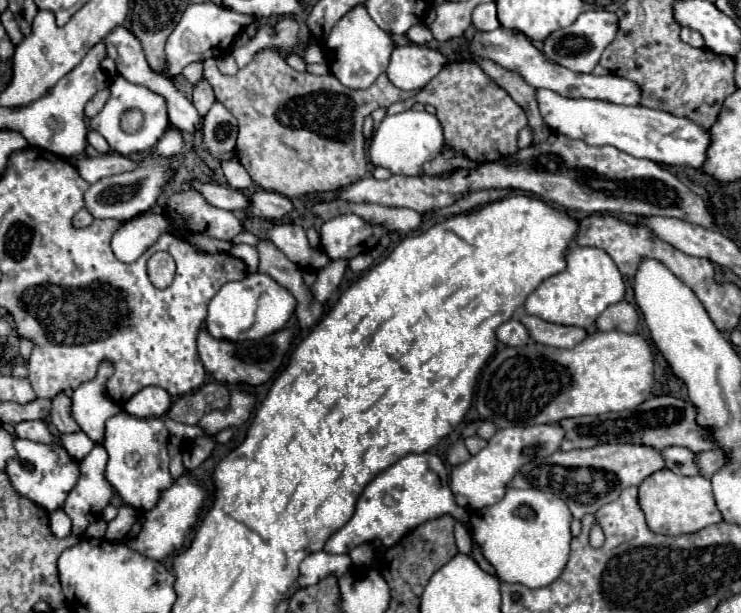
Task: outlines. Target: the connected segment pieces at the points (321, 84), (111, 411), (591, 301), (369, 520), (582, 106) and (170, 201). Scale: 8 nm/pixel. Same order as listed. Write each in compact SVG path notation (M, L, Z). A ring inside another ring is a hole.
M273 48L257 52L235 76L223 76L213 58L207 58L203 64L205 78L213 86L215 98L223 102L239 122L235 150L239 162L255 184L287 198L333 194L361 180L367 172L365 138L361 134L365 116L415 94L395 88L385 74L367 90L351 90L333 74L315 76L309 72L295 72ZM299 130L305 130L305 136ZM309 132L311 136L307 136Z
M101 362L95 380L81 384L73 391L71 410L75 410L75 422L82 425L83 432L95 444L103 442L105 420L121 410L121 406L109 400L105 394L105 382L109 376L111 376L111 362Z
M571 246L565 254L567 268L539 284L525 300L525 312L541 320L561 324L561 326L579 326L583 330L595 330L597 316L611 304L617 304L625 296L625 282L605 250ZM587 326L587 328L585 328Z
M407 454L397 460L393 466L383 470L373 482L367 484L363 494L357 500L357 508L353 518L337 530L325 544L325 552L331 554L347 554L359 544L379 540L383 546L393 546L415 526L439 518L443 514L451 514L465 528L469 526L469 514L455 502L455 496L449 488L449 472L443 460L435 454Z
M535 90L535 96L539 102L539 112L549 128L569 138L579 138L591 146L609 144L621 152L659 164L699 168L705 162L709 134L687 118L643 106L619 106L613 102L599 102L589 98L563 98L553 90Z
M195 190L175 192L169 196L165 202L165 212L183 216L183 222L185 226L189 224L191 232L199 232L215 240L231 240L243 230L233 212L207 204Z

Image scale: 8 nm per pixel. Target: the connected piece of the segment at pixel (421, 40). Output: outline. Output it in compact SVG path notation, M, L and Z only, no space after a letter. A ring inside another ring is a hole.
M423 23L412 26L407 32L407 37L411 42L419 45L428 44L434 39L432 33Z

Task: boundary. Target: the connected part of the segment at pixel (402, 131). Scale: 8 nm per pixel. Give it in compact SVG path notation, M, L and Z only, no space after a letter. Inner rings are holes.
M415 104L416 110L405 110L401 114L385 116L383 122L377 128L375 138L369 144L369 158L375 166L389 168L393 174L405 174L405 176L419 176L423 172L423 166L437 158L445 146L443 138L443 126L437 120L435 114L429 112L417 112L422 110L421 104Z

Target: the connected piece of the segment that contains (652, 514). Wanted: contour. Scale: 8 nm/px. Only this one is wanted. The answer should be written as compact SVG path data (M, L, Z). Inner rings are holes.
M663 468L641 482L639 504L645 512L651 532L665 534L665 536L691 534L705 526L717 524L721 520L721 512L717 510L715 500L713 500L711 482L699 474L697 476L679 476L667 468Z

